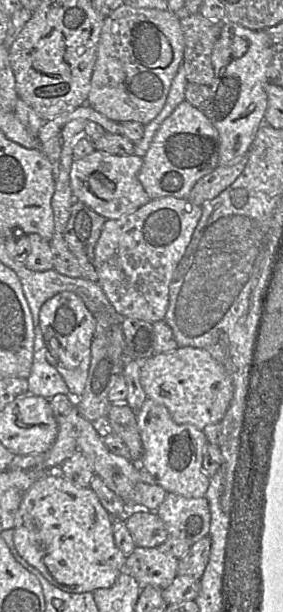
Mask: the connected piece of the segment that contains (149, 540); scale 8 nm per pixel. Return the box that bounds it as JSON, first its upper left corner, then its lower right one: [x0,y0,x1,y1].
[124,511,169,548]

